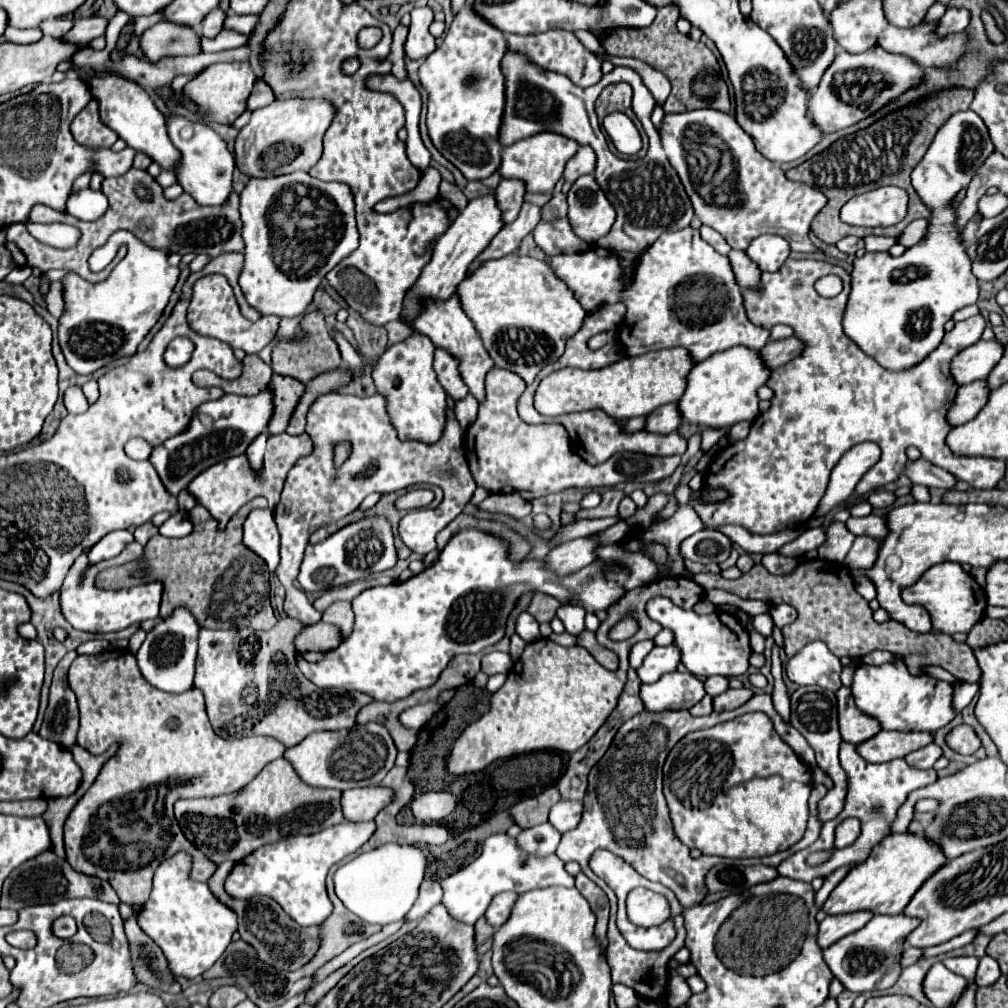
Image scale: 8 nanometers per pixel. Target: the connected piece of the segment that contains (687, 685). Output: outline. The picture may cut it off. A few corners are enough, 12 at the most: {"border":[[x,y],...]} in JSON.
{"border":[[691,673],[641,685],[647,711],[691,709],[705,695]]}

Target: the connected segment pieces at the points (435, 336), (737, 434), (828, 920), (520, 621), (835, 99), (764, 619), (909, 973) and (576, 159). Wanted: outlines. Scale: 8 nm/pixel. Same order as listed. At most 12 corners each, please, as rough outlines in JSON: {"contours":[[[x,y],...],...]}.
{"contours":[[[457,295],[427,301],[413,329],[457,357],[469,393],[485,401],[495,365]],[[749,421],[733,425],[729,429],[731,441],[745,439],[751,427]],[[869,911],[825,917],[817,945],[827,949],[871,919]],[[529,611],[519,613],[516,633],[527,643],[541,638]],[[839,51],[807,99],[845,129],[921,79],[905,55]],[[755,615],[751,627],[761,635],[771,635],[771,615]],[[949,953],[921,959],[901,971],[897,983],[885,989],[891,993],[913,995],[925,1001],[923,979],[933,963]],[[579,147],[567,161],[563,179],[579,179],[593,173],[595,153]]]}

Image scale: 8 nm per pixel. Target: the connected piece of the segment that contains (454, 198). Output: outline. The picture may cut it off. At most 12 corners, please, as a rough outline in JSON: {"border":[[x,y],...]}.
{"border":[[441,181],[439,195],[459,210],[468,204],[458,186]]}

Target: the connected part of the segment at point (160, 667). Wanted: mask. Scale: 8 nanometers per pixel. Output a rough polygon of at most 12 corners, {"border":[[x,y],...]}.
{"border":[[187,609],[147,633],[137,663],[167,693],[193,687],[199,627]]}

